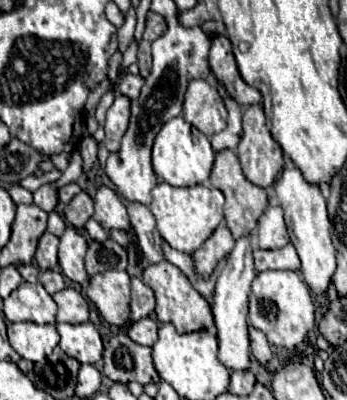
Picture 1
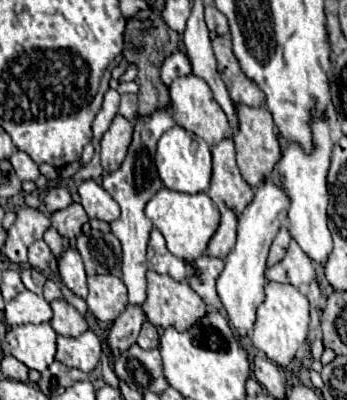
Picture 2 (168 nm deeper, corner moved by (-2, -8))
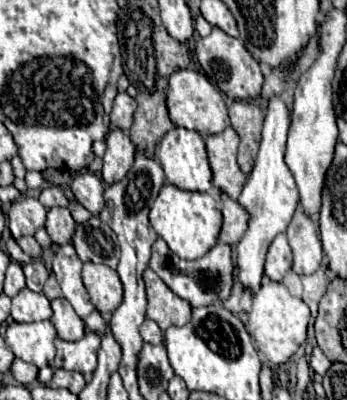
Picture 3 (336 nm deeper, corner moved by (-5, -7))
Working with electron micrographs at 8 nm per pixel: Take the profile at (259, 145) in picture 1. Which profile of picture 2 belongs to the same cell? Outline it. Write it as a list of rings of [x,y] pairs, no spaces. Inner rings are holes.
[[[239,104],[235,108],[237,108],[237,118],[239,118],[239,128],[233,136],[233,142],[235,142],[235,148],[237,148],[237,166],[239,166],[245,182],[255,188],[261,180],[269,178],[273,166],[281,158],[281,148],[279,148],[275,124],[273,124],[269,110],[251,108],[251,106],[243,106],[243,104]]]

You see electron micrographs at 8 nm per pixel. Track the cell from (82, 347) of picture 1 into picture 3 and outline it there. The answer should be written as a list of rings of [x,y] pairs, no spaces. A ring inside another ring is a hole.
[[[86,331],[80,341],[64,341],[56,339],[56,367],[68,371],[80,371],[86,379],[96,369],[96,353],[100,349],[100,337],[94,331]]]

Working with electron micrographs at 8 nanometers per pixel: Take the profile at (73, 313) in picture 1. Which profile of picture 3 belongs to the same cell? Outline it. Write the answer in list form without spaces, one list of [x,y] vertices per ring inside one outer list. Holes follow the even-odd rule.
[[[54,299],[52,311],[54,311],[54,315],[50,317],[50,323],[56,327],[60,339],[76,341],[76,339],[84,337],[84,333],[86,333],[84,321],[76,315],[76,311],[72,311],[72,305],[66,299]]]

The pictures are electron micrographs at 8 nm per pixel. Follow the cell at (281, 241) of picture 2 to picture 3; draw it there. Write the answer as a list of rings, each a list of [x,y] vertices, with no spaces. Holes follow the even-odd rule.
[[[280,233],[266,255],[266,267],[264,273],[266,277],[270,277],[272,281],[282,281],[282,277],[290,271],[292,267],[292,249],[288,247],[288,239],[284,233]]]

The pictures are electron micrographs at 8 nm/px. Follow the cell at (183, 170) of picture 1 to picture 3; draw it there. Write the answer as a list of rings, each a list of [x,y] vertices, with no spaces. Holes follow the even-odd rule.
[[[174,127],[162,137],[156,155],[160,159],[164,173],[166,173],[166,179],[172,185],[176,185],[178,189],[206,191],[206,193],[212,191],[212,169],[210,169],[208,155],[206,155],[206,143],[204,143],[204,137],[200,133],[188,131],[182,127]]]

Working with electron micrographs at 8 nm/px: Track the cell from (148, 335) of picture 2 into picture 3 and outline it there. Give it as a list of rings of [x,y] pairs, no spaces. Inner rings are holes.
[[[146,319],[140,327],[140,335],[146,343],[152,343],[152,345],[158,345],[162,343],[162,329],[152,321],[152,319]]]

